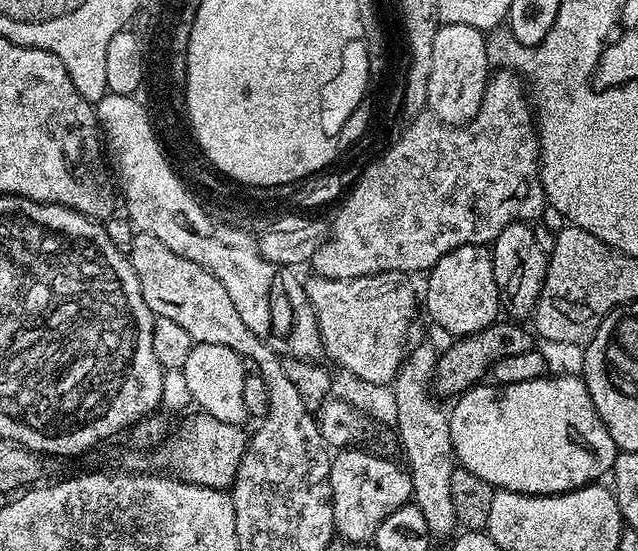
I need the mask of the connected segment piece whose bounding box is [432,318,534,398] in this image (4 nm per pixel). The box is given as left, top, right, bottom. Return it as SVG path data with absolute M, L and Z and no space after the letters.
M504 318L480 332L453 339L452 345L445 352L441 351L436 361L436 369L432 375L433 393L440 398L459 397L461 392L467 392L469 388L474 388L481 383L489 375L492 365L502 358L510 358L510 354L533 351L533 333L529 332L519 323Z

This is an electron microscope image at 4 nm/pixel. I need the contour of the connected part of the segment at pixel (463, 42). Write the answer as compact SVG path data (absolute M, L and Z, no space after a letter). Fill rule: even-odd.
M440 24L438 31L434 34L434 59L430 66L427 111L433 112L439 120L447 124L467 124L469 120L473 120L478 114L490 79L488 68L490 69L488 40L481 29L461 24Z

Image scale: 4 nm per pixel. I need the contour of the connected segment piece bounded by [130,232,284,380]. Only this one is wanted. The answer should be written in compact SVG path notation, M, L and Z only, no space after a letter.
M140 232L134 238L130 267L136 275L138 291L142 294L144 304L150 306L153 317L161 316L178 322L178 326L184 327L195 343L230 346L230 350L237 352L240 357L249 361L252 359L258 372L268 372L268 380L276 380L276 376L280 376L284 360L268 345L267 340L258 338L258 334L254 334L254 330L250 330L246 322L238 318L238 310L234 310L234 302L230 302L226 286L222 286L214 274L190 262L190 258L174 254L166 242L158 242L158 238L145 232Z

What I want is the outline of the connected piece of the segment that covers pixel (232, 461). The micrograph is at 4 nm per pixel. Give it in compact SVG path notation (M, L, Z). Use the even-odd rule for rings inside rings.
M197 415L192 429L184 436L184 444L168 452L168 464L173 473L181 480L191 480L193 484L206 486L220 491L229 489L239 468L239 463L246 451L248 438L239 425L219 420L213 416Z

